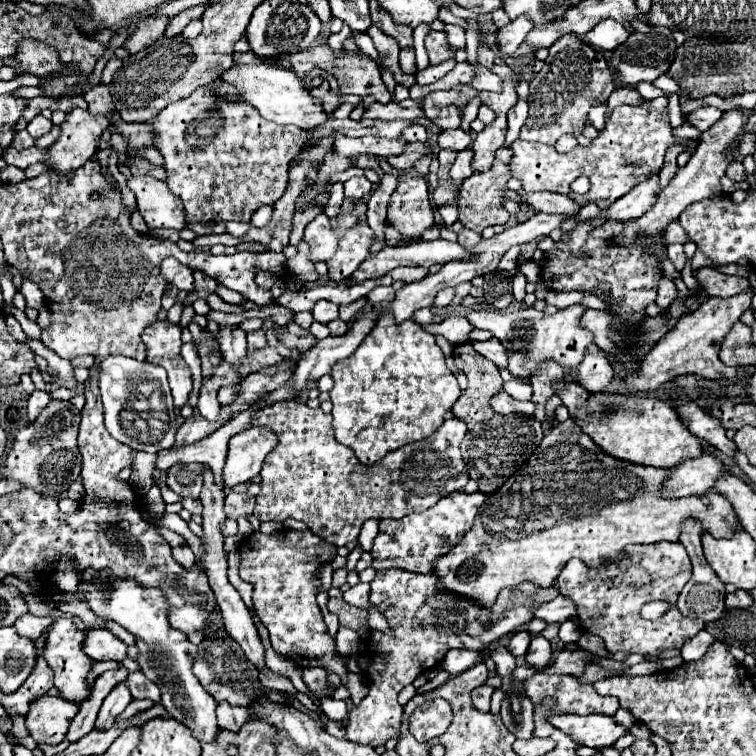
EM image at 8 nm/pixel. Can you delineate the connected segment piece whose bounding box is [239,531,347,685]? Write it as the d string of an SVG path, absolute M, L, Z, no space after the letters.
M257 531L239 543L239 553L239 575L243 581L253 585L255 613L269 629L273 649L279 655L289 657L301 669L323 667L331 673L337 673L345 685L347 667L315 601L317 593L321 591L321 567L335 559L337 547L311 531L277 531L271 535Z

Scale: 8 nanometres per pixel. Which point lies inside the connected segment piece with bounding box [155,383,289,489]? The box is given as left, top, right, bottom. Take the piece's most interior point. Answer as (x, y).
(213, 450)

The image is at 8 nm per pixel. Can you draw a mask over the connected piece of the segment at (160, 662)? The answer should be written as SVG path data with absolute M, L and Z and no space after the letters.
M127 579L123 583L111 583L105 587L105 583L85 583L81 581L77 589L73 591L79 601L85 601L87 607L101 619L115 621L123 629L127 629L137 643L139 655L137 663L141 673L151 679L161 689L161 703L169 711L173 719L183 723L193 731L193 737L199 741L213 743L219 733L217 717L215 717L215 699L205 693L205 689L197 683L197 677L191 673L193 659L197 655L197 645L189 643L187 635L173 629L169 625L169 603L161 589L155 587L143 587L133 579Z

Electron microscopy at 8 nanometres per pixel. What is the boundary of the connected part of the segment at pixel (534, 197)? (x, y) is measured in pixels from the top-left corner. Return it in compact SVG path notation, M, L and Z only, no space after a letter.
M525 193L523 199L535 213L545 211L555 215L565 215L567 219L577 215L581 209L581 205L577 205L573 199L569 199L567 195L557 195L557 193Z

